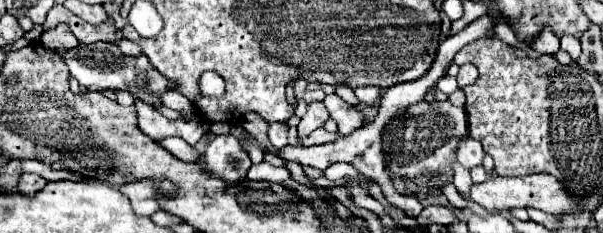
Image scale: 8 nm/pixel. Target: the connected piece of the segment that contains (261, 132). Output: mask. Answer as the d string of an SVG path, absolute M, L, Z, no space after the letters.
M247 112L245 118L243 118L243 122L241 122L241 126L243 126L249 134L253 134L259 142L263 142L263 145L268 148L268 152L277 156L279 155L279 149L272 146L269 138L267 138L267 128L269 128L269 124L267 124L257 112Z

